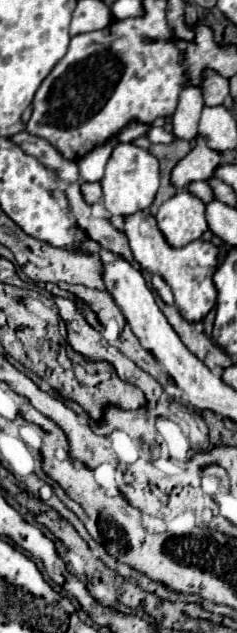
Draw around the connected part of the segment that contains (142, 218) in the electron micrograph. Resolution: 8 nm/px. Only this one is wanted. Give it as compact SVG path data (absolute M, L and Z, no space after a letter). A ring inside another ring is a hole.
M147 210L135 212L133 216L123 216L123 224L129 246L133 250L133 258L141 264L143 270L159 274L171 286L181 316L185 316L189 322L205 318L205 314L217 302L217 288L213 288L213 272L219 264L219 248L205 240L193 240L181 248L169 246L163 232L157 228L155 216L151 216Z

